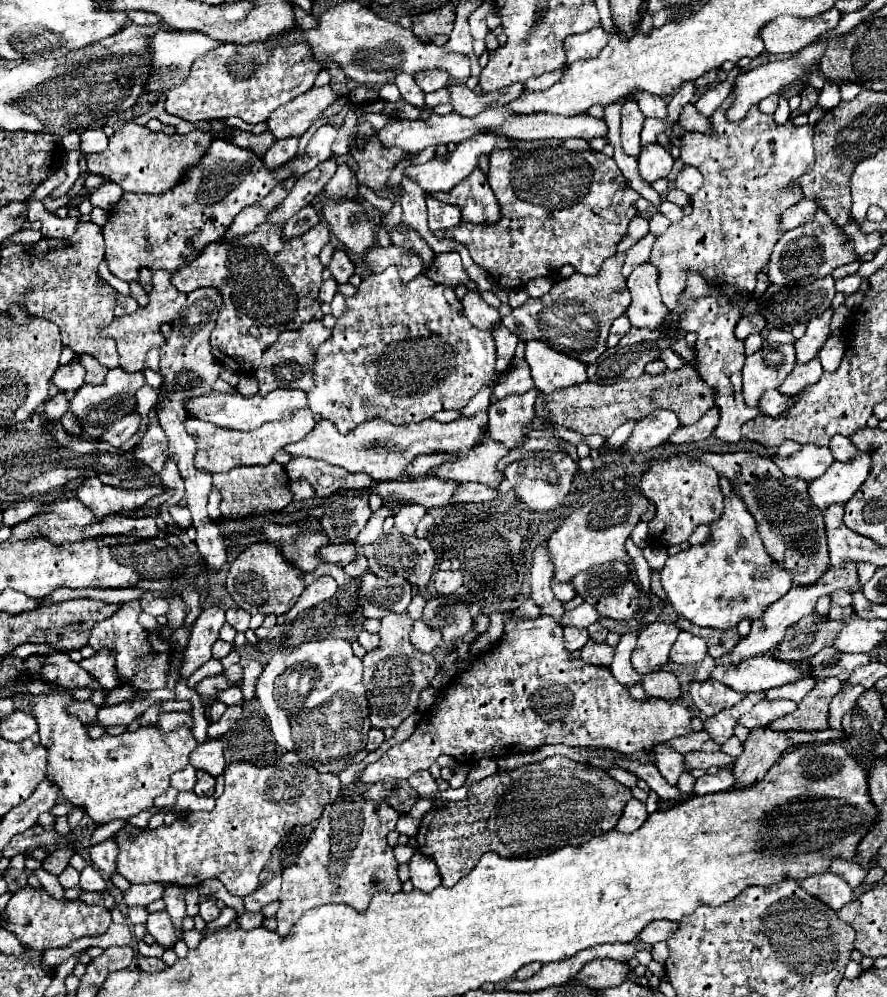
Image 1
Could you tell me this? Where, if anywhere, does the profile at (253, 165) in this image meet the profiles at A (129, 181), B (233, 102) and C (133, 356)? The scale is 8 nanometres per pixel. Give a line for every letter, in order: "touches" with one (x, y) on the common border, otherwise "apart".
A: touches (197, 166)
B: apart
C: touches (163, 269)

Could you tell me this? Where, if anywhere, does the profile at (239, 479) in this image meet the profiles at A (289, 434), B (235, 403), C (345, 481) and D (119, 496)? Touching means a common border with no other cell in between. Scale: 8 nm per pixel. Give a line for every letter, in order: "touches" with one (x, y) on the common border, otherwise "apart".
A: touches (242, 465)
B: apart
C: touches (286, 473)
D: apart

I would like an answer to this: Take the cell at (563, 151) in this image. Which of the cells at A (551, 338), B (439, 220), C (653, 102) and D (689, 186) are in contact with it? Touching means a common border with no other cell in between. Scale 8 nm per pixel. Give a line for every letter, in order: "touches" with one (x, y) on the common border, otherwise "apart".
A: touches (599, 270)
B: touches (453, 226)
C: apart
D: apart

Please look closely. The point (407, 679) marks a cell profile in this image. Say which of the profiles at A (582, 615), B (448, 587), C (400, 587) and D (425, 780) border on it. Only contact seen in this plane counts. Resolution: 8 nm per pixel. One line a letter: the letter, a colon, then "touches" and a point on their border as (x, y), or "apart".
A: apart
B: apart
C: touches (392, 612)
D: apart

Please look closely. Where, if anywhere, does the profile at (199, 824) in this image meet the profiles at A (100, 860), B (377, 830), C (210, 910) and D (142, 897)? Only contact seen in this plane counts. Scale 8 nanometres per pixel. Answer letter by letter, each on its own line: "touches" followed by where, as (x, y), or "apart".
A: touches (117, 856)
B: touches (326, 805)
C: apart
D: touches (148, 882)

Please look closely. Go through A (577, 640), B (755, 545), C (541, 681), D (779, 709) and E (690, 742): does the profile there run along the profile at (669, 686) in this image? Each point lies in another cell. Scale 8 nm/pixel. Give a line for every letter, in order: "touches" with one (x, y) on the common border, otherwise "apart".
A: apart
B: apart
C: touches (663, 698)
D: apart
E: apart

